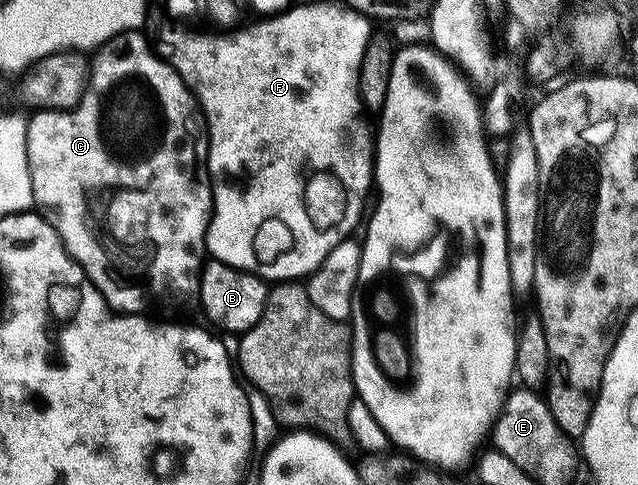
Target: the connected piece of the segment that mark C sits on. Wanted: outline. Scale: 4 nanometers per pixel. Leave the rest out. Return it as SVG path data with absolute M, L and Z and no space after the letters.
M126 30L124 34L113 36L104 46L98 47L97 53L94 55L96 58L93 58L93 69L87 81L87 91L83 94L83 99L80 100L72 110L40 109L38 111L39 115L35 118L35 122L33 118L33 129L27 136L27 159L29 160L29 172L31 173L33 196L35 197L34 205L38 207L43 217L47 219L47 223L58 232L64 248L71 253L71 257L74 258L75 263L87 273L88 280L99 289L103 299L106 301L111 298L111 301L109 301L107 305L109 306L115 302L115 305L111 309L128 316L139 316L144 312L151 312L147 310L187 310L191 305L196 305L196 303L199 302L199 276L203 273L203 267L205 265L205 255L207 254L207 225L211 223L211 208L213 205L211 201L211 173L207 171L206 149L201 148L201 137L203 132L200 125L198 128L197 120L193 114L193 112L195 113L194 101L192 99L189 99L190 101L179 100L177 102L173 100L159 100L159 68L162 68L163 64L159 55L155 53L152 43L148 41L148 39L146 42L141 35L142 33L140 33L139 30Z

